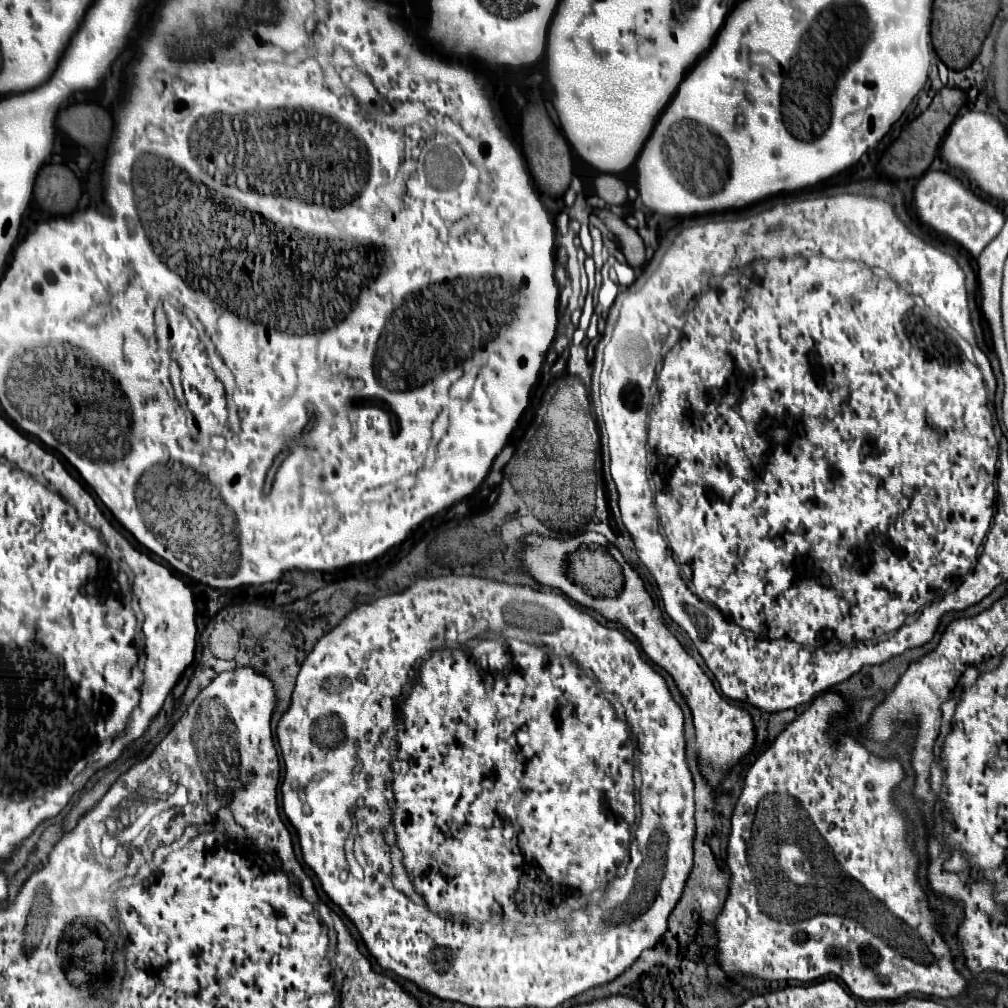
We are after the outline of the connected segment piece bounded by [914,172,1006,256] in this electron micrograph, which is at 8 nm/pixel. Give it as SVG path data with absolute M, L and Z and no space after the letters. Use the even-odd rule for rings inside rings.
M926 172L926 176L914 188L914 208L916 208L918 218L926 226L930 226L932 230L936 230L942 236L948 236L948 238L960 242L974 256L978 256L986 248L986 244L992 238L996 238L996 234L1002 230L1004 220L1006 220L1004 212L998 206L992 206L982 196L976 196L964 182L960 182L958 178L954 178L948 172ZM978 212L988 214L986 226L980 226L976 222Z

